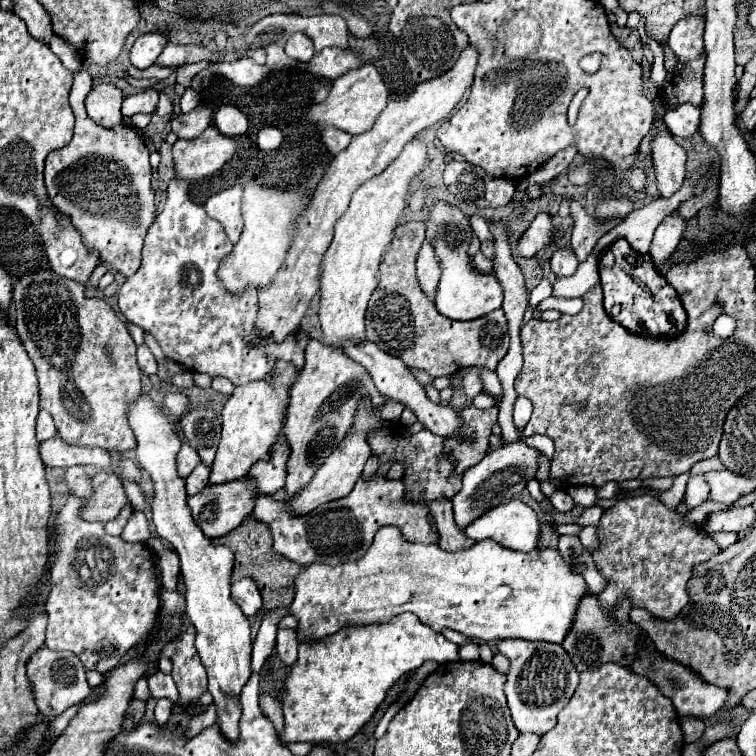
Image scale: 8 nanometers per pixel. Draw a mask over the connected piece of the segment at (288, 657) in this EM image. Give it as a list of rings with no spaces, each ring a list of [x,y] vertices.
[[[280,629],[276,637],[276,655],[286,665],[292,667],[298,659],[298,643],[294,629]]]

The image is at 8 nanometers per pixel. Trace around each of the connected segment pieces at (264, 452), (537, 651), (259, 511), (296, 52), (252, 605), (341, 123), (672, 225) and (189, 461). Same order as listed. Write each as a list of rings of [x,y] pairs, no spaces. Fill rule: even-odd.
[[[276,359],[270,379],[252,381],[246,385],[238,385],[234,389],[234,393],[228,397],[222,409],[222,439],[212,465],[210,483],[226,483],[242,479],[256,461],[268,459],[272,447],[276,445],[284,429],[284,415],[290,403],[290,387],[298,377],[300,369]]]
[[[522,639],[500,641],[498,651],[510,659],[510,671],[504,691],[516,729],[520,733],[548,733],[556,725],[558,711],[562,711],[568,705],[578,685],[578,671],[574,669],[566,651],[562,649],[562,645],[556,643]]]
[[[382,475],[368,481],[358,479],[350,495],[328,501],[308,515],[294,515],[288,511],[284,501],[260,495],[254,501],[252,517],[270,527],[274,551],[302,567],[308,563],[344,563],[348,559],[360,559],[380,525],[400,527],[404,537],[412,543],[438,543],[438,535],[430,533],[428,509],[418,503],[408,503],[404,499],[404,483]]]
[[[294,33],[288,41],[286,41],[286,55],[290,55],[292,59],[296,61],[310,61],[312,55],[314,55],[314,47],[312,47],[312,41],[306,37],[306,35],[300,35],[300,33]]]
[[[242,579],[232,585],[232,599],[240,605],[246,617],[256,615],[256,611],[262,607],[260,591],[252,579]]]
[[[362,65],[358,69],[352,69],[338,77],[330,89],[330,95],[326,97],[324,103],[314,103],[310,111],[306,113],[306,119],[310,123],[318,125],[334,125],[350,135],[360,135],[366,133],[374,127],[378,115],[384,111],[384,107],[390,101],[390,91],[380,73],[376,73],[376,67],[372,65]]]
[[[678,211],[670,213],[656,227],[654,239],[652,239],[652,245],[650,245],[650,251],[648,251],[656,269],[660,269],[670,259],[670,255],[676,251],[682,235],[684,235],[684,229],[686,229],[686,219]]]
[[[182,443],[182,447],[180,447],[180,451],[178,451],[178,455],[176,455],[176,467],[178,467],[178,475],[182,477],[182,479],[186,479],[190,473],[192,473],[192,469],[196,467],[200,463],[200,457],[198,457],[198,453],[188,445],[188,443]]]

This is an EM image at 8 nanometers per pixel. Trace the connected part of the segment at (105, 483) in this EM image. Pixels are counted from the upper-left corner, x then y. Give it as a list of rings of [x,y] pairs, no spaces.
[[[98,473],[92,477],[92,495],[80,509],[80,517],[86,521],[110,521],[128,501],[122,481],[114,473]]]

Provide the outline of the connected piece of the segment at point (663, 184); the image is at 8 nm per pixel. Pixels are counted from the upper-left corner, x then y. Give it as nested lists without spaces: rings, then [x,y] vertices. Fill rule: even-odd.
[[[662,119],[654,123],[654,141],[652,141],[652,159],[654,159],[654,179],[660,197],[672,197],[684,185],[684,163],[686,153],[668,135]]]

